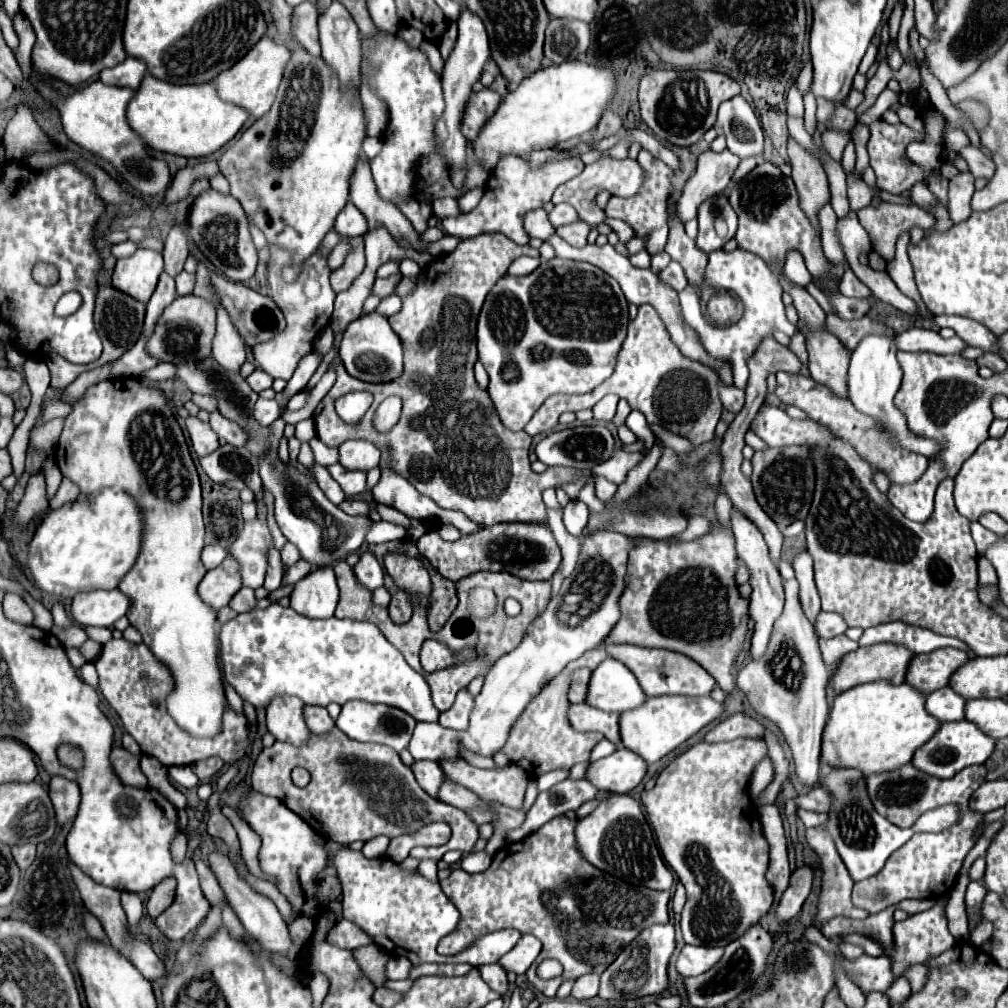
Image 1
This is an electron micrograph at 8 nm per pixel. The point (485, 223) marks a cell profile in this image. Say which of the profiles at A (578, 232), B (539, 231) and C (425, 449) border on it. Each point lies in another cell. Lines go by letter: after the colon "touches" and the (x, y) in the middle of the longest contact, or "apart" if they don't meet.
A: apart
B: touches (522, 221)
C: touches (500, 233)

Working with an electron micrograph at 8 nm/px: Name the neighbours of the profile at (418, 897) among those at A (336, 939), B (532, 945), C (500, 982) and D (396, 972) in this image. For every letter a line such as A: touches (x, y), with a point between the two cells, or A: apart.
A: touches (359, 928)
B: touches (512, 950)
C: touches (488, 962)
D: touches (403, 956)

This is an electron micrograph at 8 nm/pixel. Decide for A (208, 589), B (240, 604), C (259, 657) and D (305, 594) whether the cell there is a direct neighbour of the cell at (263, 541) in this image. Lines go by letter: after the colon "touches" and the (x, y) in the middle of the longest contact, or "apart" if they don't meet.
A: touches (240, 567)
B: touches (249, 587)
C: apart
D: apart

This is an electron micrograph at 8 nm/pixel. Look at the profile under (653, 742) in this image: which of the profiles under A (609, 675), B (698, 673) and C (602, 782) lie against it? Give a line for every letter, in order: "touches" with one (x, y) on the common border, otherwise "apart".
A: touches (636, 708)
B: touches (679, 695)
C: touches (635, 752)

